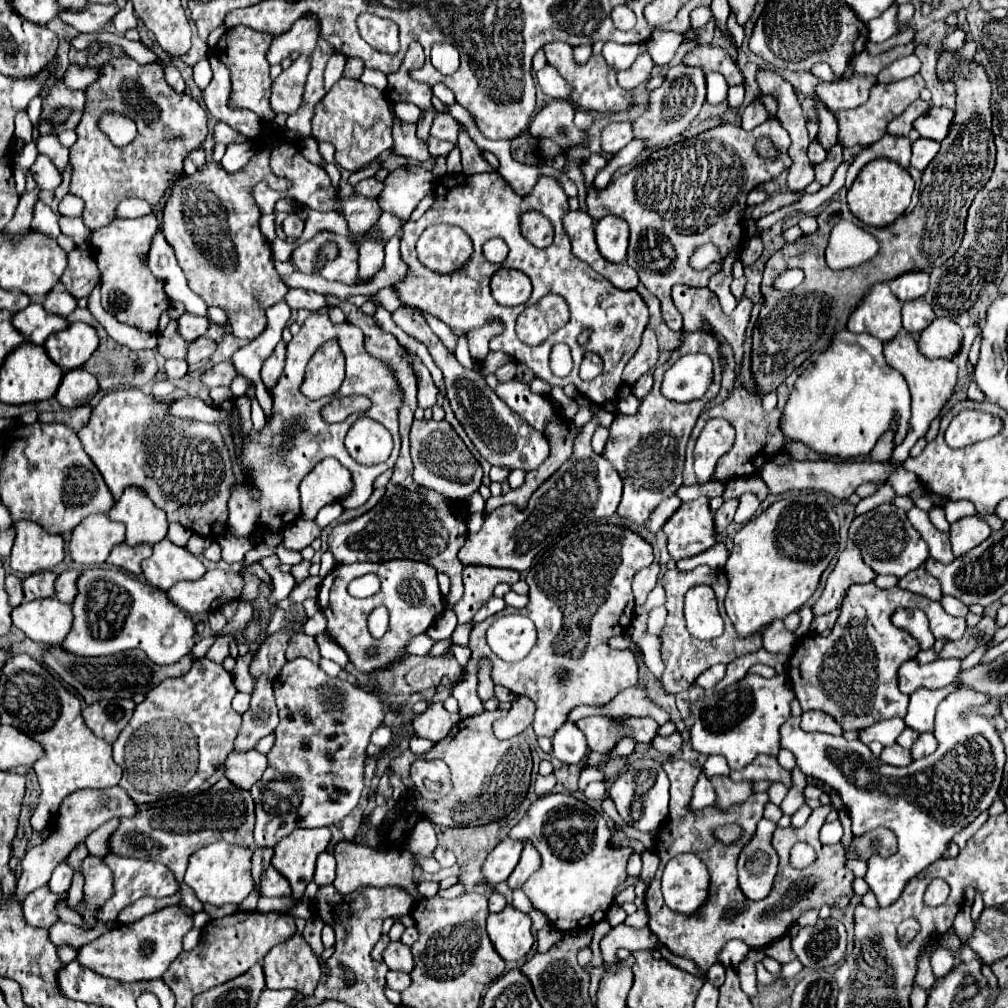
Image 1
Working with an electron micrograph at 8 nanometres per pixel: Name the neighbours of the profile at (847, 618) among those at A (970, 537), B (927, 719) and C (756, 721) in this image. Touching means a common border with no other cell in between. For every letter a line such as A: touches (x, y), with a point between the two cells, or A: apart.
A: apart
B: touches (907, 706)
C: touches (791, 683)

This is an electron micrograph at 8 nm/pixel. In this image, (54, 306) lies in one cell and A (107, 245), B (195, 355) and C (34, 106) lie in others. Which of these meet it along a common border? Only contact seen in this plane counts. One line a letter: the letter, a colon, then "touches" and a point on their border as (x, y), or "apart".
A: apart
B: apart
C: apart

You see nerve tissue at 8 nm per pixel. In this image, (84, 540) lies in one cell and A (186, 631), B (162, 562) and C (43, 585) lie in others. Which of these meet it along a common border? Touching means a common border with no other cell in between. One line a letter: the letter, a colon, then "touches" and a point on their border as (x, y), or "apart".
A: touches (94, 566)
B: apart
C: apart

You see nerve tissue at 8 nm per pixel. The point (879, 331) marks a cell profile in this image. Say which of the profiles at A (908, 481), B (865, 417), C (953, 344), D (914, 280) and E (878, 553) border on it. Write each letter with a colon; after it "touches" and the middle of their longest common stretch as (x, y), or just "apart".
A: touches (892, 339)
B: touches (865, 333)
C: apart
D: touches (893, 294)
E: apart

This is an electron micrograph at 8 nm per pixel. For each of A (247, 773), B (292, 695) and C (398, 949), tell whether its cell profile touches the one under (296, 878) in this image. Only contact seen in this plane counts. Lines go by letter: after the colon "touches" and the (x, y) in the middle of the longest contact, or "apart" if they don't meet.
A: apart
B: touches (296, 829)
C: apart

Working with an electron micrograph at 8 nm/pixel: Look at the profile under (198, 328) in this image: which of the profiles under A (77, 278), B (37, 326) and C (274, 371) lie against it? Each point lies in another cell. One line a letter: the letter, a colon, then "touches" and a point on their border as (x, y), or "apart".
A: apart
B: apart
C: apart

